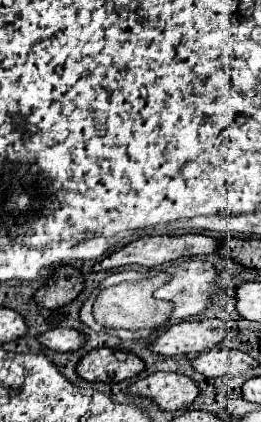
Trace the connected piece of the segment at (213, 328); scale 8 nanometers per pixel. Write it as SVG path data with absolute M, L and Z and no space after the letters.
M221 319L181 321L171 325L157 341L151 343L149 349L163 355L203 353L219 345L227 335L235 335L235 329L227 327Z

